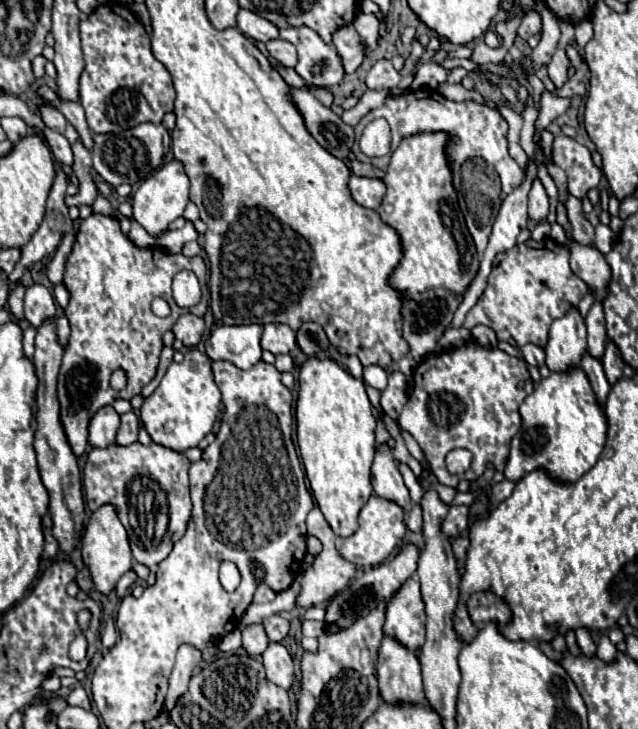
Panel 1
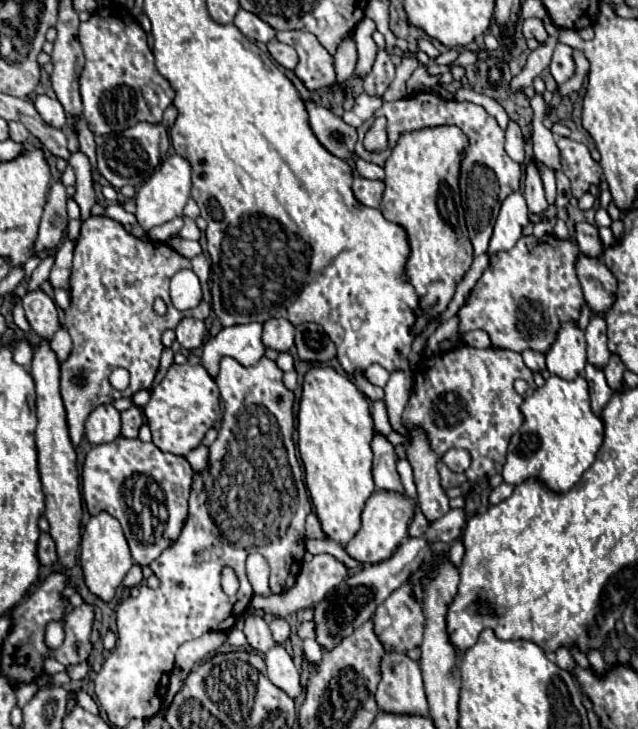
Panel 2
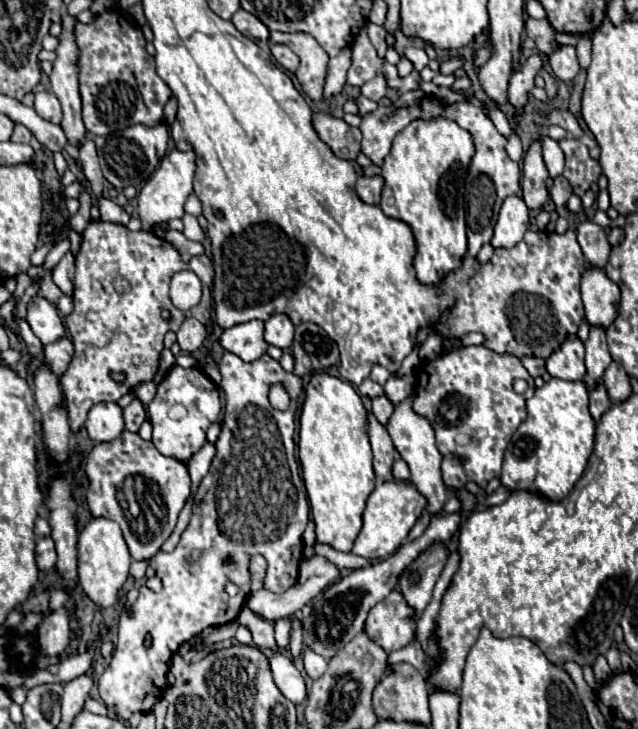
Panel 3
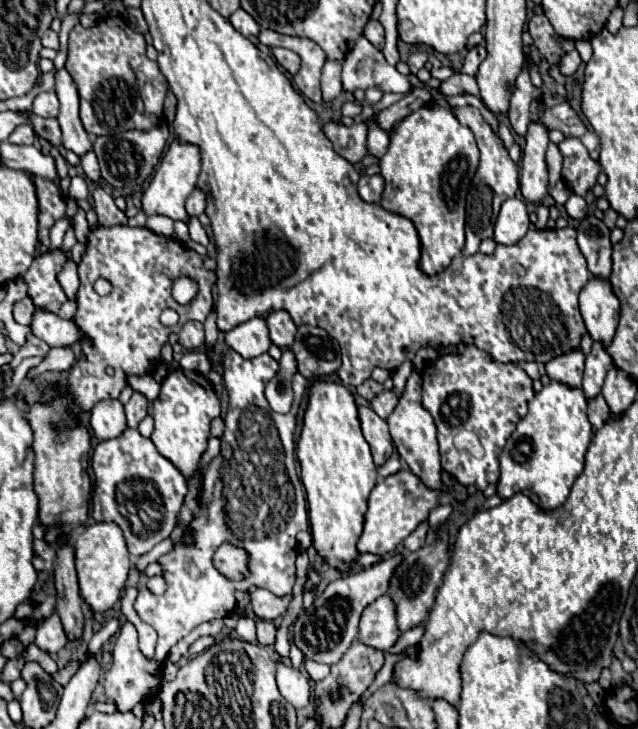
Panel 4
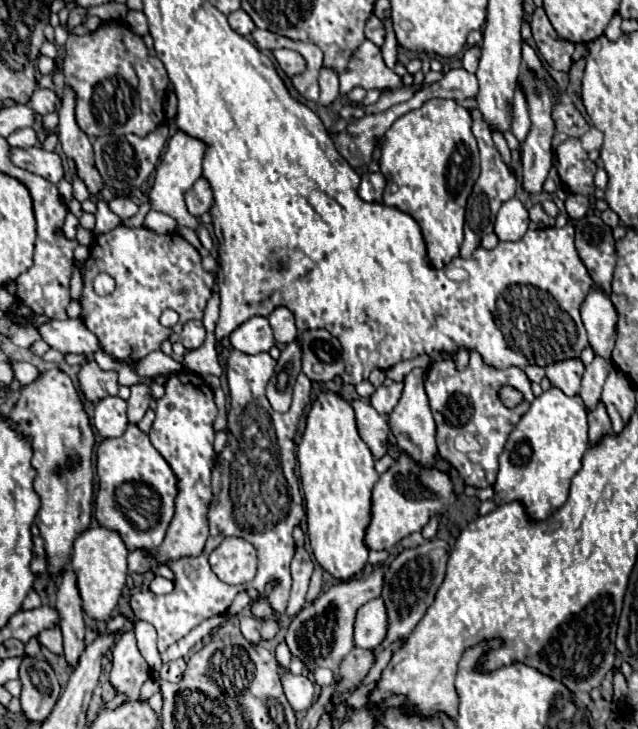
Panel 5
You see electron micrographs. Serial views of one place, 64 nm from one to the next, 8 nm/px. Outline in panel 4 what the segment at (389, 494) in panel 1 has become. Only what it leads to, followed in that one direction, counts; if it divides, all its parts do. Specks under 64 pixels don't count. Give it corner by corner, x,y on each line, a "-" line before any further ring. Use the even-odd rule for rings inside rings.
358,406
358,418
362,426
362,434
370,444
374,464
384,464
392,454
392,438
388,432
386,420
382,420
370,406

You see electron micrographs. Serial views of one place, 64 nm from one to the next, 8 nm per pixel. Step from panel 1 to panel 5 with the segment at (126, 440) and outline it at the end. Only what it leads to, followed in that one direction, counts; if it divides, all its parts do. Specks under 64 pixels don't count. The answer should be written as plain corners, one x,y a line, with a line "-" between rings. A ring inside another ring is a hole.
138,382
134,386
130,386
130,398
128,398
128,422
138,424
144,416
144,412
148,410
152,400
150,394
150,386
146,382

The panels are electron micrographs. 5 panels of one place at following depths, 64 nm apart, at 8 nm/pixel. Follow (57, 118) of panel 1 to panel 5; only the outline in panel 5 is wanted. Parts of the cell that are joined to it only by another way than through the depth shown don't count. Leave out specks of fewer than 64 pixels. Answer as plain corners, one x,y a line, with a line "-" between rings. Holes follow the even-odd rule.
36,88
32,98
30,98
30,106
34,108
36,114
48,114
48,112
54,112
56,110
56,94
54,90
48,90
48,88

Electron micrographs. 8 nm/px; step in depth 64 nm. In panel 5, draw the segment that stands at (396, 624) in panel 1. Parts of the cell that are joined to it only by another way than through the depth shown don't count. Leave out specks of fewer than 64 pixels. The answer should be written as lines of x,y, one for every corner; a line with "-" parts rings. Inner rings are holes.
380,598
370,600
358,608
354,622
354,644
358,648
376,648
384,640
386,630
388,618
384,612
384,602

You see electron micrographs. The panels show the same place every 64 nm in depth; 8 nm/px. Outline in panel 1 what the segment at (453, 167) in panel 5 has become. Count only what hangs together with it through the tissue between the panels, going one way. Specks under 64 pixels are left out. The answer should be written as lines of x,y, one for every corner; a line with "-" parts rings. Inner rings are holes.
422,132
408,138
402,138
400,146
392,152
384,184
386,184
386,196
378,208
378,214
386,224
390,224
394,230
398,230
402,238
404,256
398,264
398,268
390,276
390,284
396,290
406,292
406,296
412,302
404,302
402,318
404,318
404,338
410,344
412,358
416,362
422,362
422,358
428,358
436,352
438,338
442,338
444,330
452,322
452,314
462,302
464,290
470,286
478,272
478,254
472,242
472,236
466,230
462,210
458,206
458,196
452,184
452,168
450,160
446,156
446,146
450,142
448,132

